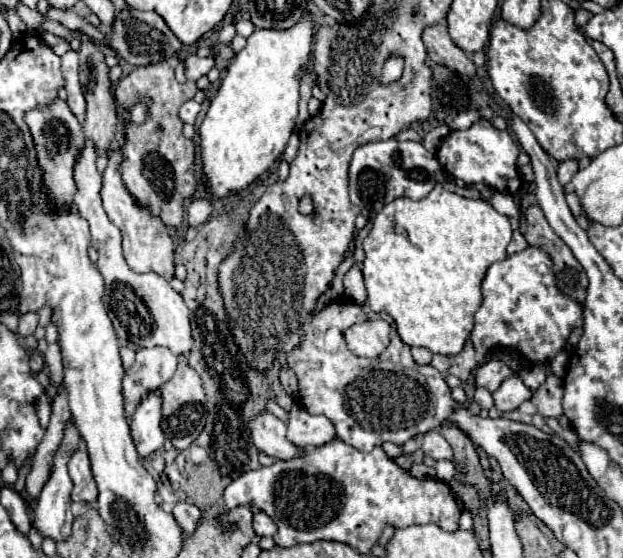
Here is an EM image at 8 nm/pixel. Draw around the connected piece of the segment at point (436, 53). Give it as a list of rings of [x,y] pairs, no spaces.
[[[434,24],[434,26],[424,28],[422,40],[426,44],[428,58],[432,62],[448,66],[450,70],[454,70],[454,72],[458,72],[458,74],[462,74],[466,78],[474,78],[476,76],[474,62],[464,54],[464,50],[460,50],[450,40],[446,24]]]

